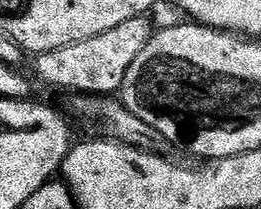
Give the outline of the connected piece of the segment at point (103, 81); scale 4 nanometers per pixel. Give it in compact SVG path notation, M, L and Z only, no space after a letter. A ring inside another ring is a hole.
M146 16L128 18L128 22L120 22L120 26L112 26L112 30L96 34L96 38L84 38L84 42L72 42L72 46L60 46L60 50L41 53L37 57L38 76L48 87L63 88L69 94L109 97L121 93L132 62L136 62L140 50L148 46L155 31Z

